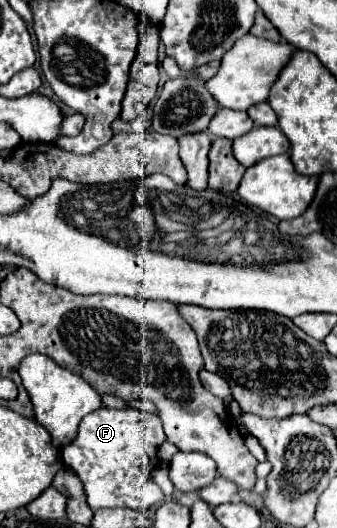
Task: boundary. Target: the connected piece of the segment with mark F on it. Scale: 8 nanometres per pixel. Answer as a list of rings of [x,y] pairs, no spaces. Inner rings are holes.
[[[102,406],[80,422],[76,440],[62,448],[62,462],[82,480],[92,510],[132,508],[146,512],[164,498],[152,480],[152,472],[158,466],[156,452],[164,440],[162,422],[156,414],[146,414],[136,408],[112,410]]]

